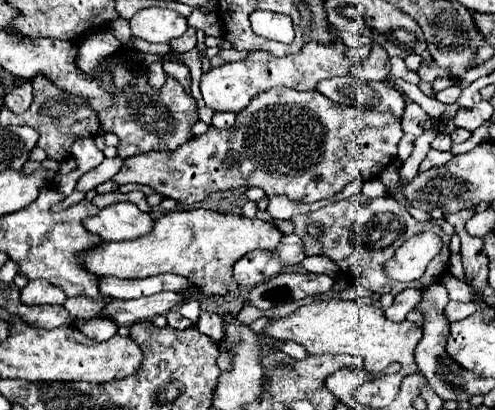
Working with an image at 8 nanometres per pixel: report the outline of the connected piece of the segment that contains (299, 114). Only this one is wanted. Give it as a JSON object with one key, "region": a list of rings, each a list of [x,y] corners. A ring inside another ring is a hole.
{"region":[[[273,88],[253,98],[249,106],[237,114],[237,120],[231,128],[221,130],[209,126],[205,134],[195,136],[177,150],[161,150],[131,156],[129,160],[125,160],[123,168],[113,176],[113,182],[147,184],[161,196],[181,202],[181,206],[199,204],[211,192],[231,190],[239,186],[259,186],[265,190],[267,196],[285,194],[297,202],[315,202],[323,198],[333,198],[337,192],[343,190],[347,182],[355,178],[377,178],[381,170],[385,170],[395,160],[401,136],[403,130],[395,114],[357,106],[339,106],[315,90],[297,92],[289,88]]]}

